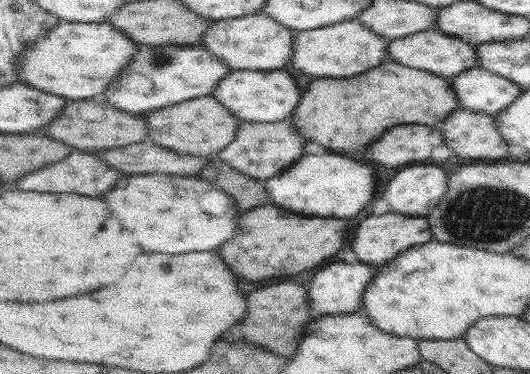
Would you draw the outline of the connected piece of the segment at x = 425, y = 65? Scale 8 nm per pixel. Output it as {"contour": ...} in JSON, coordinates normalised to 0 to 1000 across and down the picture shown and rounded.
{"contour":[[[811,78],[785,86],[775,96],[749,102],[732,112],[734,155],[758,168],[762,176],[815,190],[834,209],[855,214],[877,187],[904,176],[904,139],[900,123],[881,115],[875,104],[842,91],[838,83]]]}

